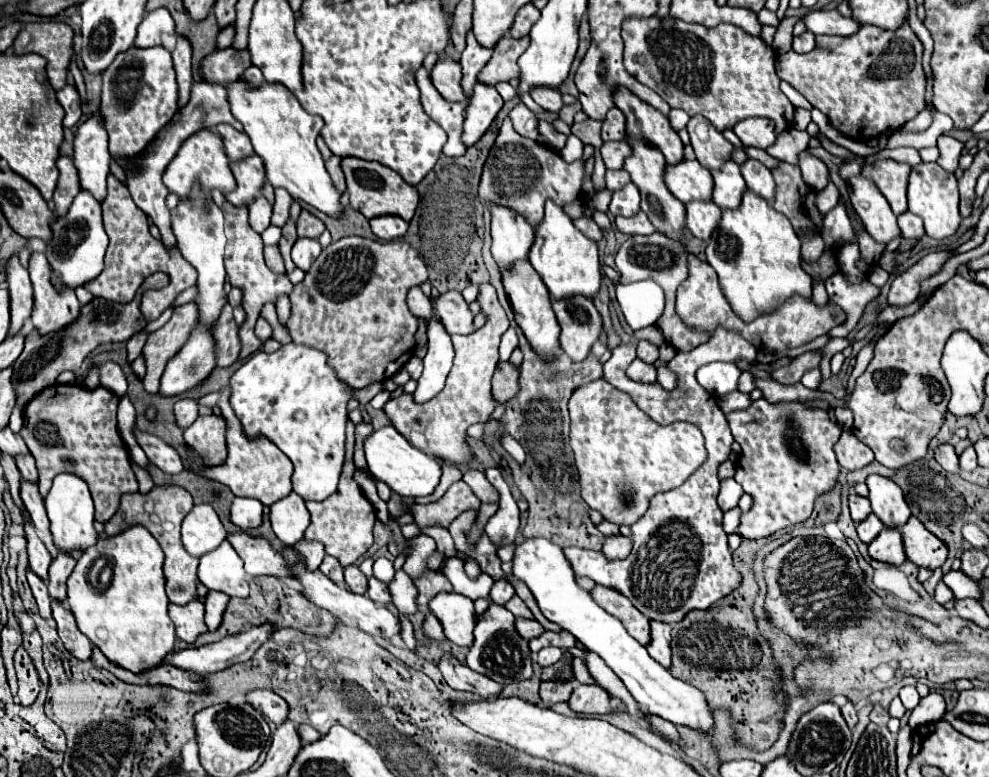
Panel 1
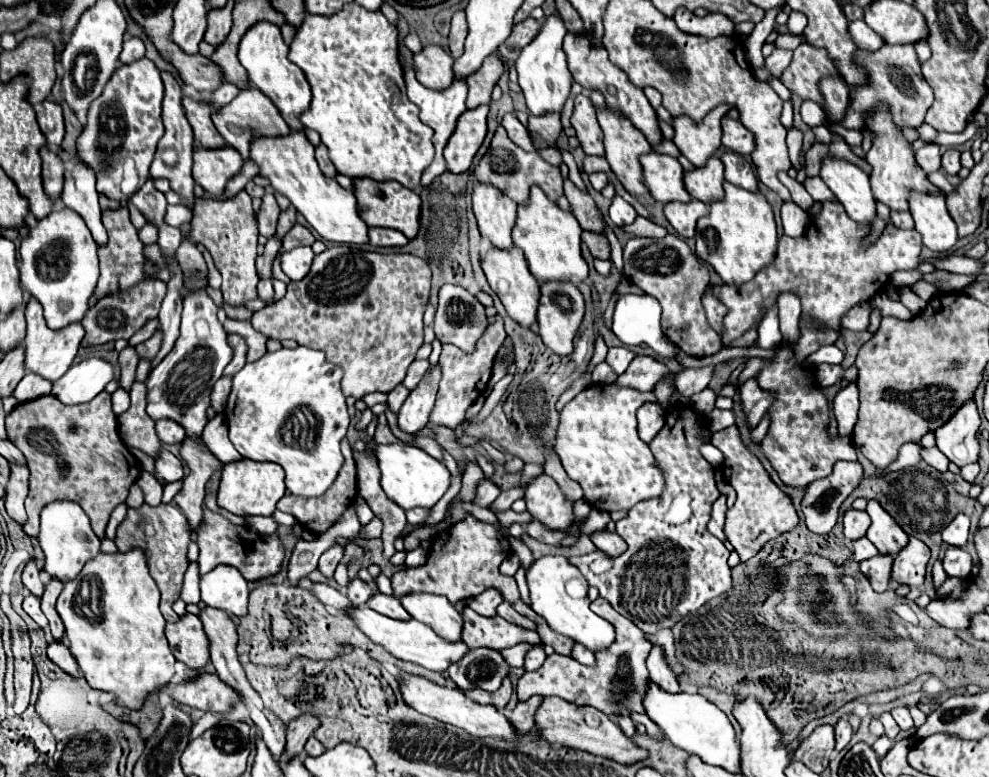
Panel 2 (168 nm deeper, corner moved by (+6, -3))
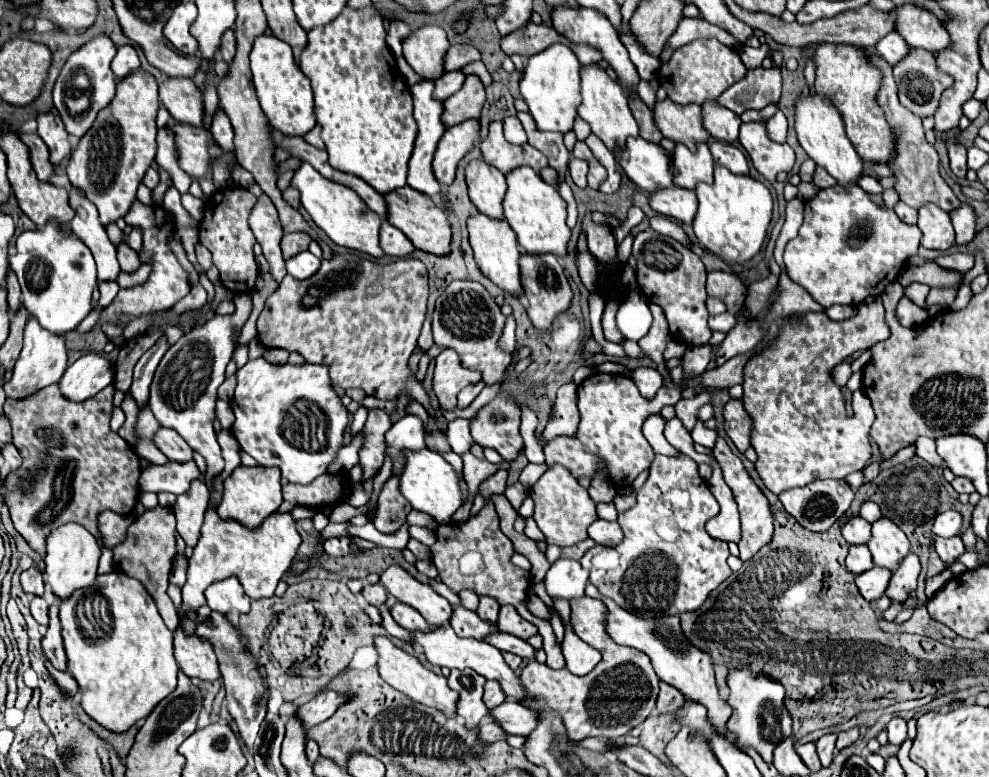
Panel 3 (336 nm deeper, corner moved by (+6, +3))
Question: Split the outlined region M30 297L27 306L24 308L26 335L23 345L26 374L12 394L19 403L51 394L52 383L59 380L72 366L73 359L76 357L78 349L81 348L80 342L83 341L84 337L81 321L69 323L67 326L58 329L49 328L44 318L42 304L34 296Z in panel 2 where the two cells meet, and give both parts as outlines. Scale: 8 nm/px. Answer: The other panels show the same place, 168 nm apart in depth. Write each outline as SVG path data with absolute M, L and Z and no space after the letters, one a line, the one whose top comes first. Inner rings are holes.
M34 296L30 297L27 306L24 308L26 318L26 335L23 343L25 369L53 383L59 380L72 366L73 359L76 357L78 349L81 348L80 342L83 341L84 329L82 329L81 321L69 323L67 326L58 329L49 328L44 318L42 304Z
M26 371L25 376L17 384L12 395L19 403L23 403L51 394L52 387L53 384L51 381L40 377L38 374L34 374L34 372Z

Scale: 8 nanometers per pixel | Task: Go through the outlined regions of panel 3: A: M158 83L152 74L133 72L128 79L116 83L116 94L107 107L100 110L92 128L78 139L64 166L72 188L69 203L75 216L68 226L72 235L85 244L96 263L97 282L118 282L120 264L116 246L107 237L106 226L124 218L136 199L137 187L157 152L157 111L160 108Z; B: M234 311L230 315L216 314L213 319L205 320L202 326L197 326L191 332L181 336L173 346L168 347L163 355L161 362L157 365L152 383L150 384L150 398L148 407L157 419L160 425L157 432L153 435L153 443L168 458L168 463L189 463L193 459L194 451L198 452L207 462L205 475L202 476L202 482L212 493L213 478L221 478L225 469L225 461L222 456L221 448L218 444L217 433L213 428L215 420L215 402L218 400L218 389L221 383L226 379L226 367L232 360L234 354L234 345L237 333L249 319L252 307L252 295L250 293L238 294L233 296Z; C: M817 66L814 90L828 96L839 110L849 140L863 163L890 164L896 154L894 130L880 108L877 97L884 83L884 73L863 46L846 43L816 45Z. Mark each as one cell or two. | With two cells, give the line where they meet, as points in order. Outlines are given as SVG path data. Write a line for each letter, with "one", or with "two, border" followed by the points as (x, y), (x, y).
A: two, border (72, 187), (75, 187), (96, 208), (97, 219), (104, 227)
B: two, border (160, 427), (170, 427), (194, 450)
C: one

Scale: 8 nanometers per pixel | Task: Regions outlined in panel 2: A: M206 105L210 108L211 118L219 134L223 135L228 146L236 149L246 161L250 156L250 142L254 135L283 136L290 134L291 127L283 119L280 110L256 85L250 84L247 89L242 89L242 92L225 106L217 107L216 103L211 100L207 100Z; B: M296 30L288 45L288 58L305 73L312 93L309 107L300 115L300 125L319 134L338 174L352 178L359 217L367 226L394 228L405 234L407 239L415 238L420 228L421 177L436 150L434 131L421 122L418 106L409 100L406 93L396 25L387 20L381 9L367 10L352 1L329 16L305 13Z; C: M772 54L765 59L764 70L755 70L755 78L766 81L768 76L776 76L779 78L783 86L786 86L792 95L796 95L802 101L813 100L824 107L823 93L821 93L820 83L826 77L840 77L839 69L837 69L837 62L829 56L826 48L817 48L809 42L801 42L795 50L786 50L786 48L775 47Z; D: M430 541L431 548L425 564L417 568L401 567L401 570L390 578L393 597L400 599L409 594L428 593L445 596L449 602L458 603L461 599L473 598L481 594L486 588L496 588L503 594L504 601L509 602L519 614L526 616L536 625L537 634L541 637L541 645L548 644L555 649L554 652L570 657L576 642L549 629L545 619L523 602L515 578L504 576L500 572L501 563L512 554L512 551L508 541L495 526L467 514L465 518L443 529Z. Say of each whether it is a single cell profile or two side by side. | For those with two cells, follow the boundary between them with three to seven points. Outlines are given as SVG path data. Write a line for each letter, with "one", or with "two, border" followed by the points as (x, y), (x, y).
A: one
B: two, border (352, 179), (356, 176), (372, 177), (378, 180), (395, 179), (407, 188), (418, 191)
C: two, border (794, 51), (792, 58), (779, 74), (779, 77)
D: one

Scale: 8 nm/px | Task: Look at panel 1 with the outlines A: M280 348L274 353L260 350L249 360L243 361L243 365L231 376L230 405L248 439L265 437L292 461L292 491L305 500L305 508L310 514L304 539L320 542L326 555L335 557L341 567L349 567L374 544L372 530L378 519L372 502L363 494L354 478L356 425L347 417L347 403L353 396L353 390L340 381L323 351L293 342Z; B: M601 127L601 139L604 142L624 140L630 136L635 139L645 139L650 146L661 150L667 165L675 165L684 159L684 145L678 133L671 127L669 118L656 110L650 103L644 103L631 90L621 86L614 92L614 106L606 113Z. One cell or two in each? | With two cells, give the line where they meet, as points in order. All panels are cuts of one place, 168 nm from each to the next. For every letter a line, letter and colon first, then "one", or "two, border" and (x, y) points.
A: two, border (348, 420), (345, 426), (344, 461), (336, 488), (321, 500), (305, 500)
B: two, border (613, 106), (625, 117), (626, 135)

